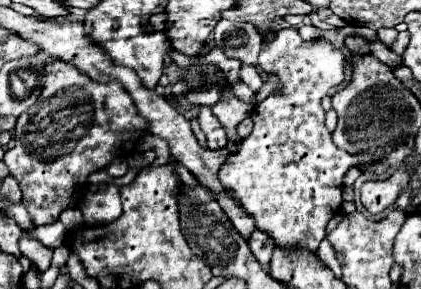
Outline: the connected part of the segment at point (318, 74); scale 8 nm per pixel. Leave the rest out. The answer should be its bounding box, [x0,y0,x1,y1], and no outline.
[219,28,387,252]

